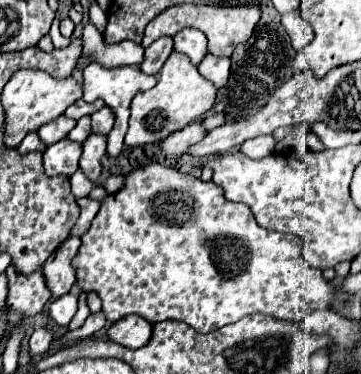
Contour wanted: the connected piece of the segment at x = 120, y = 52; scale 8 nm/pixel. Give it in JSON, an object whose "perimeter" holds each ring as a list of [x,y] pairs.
{"perimeter":[[[92,24],[84,26],[82,40],[84,40],[84,56],[88,60],[100,62],[104,68],[116,68],[124,64],[136,64],[136,66],[142,64],[144,52],[140,46],[136,46],[131,40],[124,40],[118,44],[100,42],[100,32]]]}

